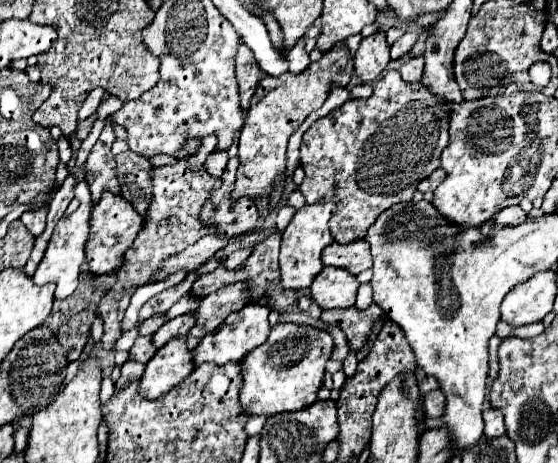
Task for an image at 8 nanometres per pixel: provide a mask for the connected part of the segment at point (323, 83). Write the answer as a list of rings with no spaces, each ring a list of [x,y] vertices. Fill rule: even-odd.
[[[338,43],[334,45],[332,51],[326,51],[322,55],[320,61],[310,63],[310,67],[298,75],[292,73],[284,73],[282,77],[266,77],[266,73],[262,75],[262,81],[252,97],[252,107],[246,113],[246,125],[242,127],[242,135],[240,135],[240,145],[238,145],[238,157],[240,157],[240,167],[238,167],[238,177],[236,177],[236,187],[232,191],[234,199],[240,197],[250,197],[252,201],[256,201],[262,195],[270,195],[272,193],[272,181],[276,175],[282,175],[286,169],[286,145],[290,135],[300,127],[300,123],[308,117],[308,113],[312,113],[314,109],[322,107],[322,103],[326,101],[328,93],[332,87],[346,87],[350,83],[354,75],[354,59],[352,53],[348,51],[346,43]]]

